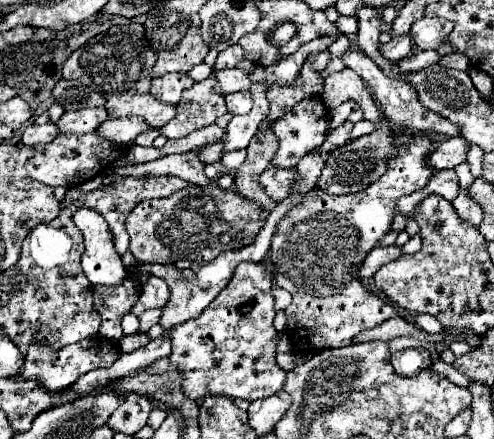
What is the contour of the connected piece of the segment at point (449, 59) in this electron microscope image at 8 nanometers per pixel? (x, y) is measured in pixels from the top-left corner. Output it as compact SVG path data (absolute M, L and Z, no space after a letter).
M451 52L451 54L443 56L443 60L439 64L449 66L449 68L457 68L457 70L467 70L469 68L469 58L463 52Z

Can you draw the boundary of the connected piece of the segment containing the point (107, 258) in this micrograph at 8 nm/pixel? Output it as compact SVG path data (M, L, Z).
M77 210L73 216L75 226L85 238L83 272L93 286L119 286L123 284L127 270L121 264L121 256L115 252L111 232L105 218L95 210Z

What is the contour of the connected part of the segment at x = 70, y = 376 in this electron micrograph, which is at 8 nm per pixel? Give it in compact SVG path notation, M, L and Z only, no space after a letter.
M91 336L87 340L69 344L67 348L61 348L61 350L53 350L49 344L35 338L29 344L25 364L23 364L21 372L17 374L17 380L35 380L35 382L43 384L43 388L47 388L47 392L61 392L61 390L69 388L81 374L95 370L95 368L109 368L119 358L119 354L121 352L119 352L117 342L103 340L103 336Z

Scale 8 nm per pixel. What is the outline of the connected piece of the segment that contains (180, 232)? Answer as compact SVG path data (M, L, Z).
M217 184L207 188L187 186L169 198L143 200L129 212L125 220L125 230L131 238L129 252L139 262L149 264L175 264L175 260L181 258L209 262L225 250L237 250L249 244L265 224L259 212L261 208L251 200L223 190Z

